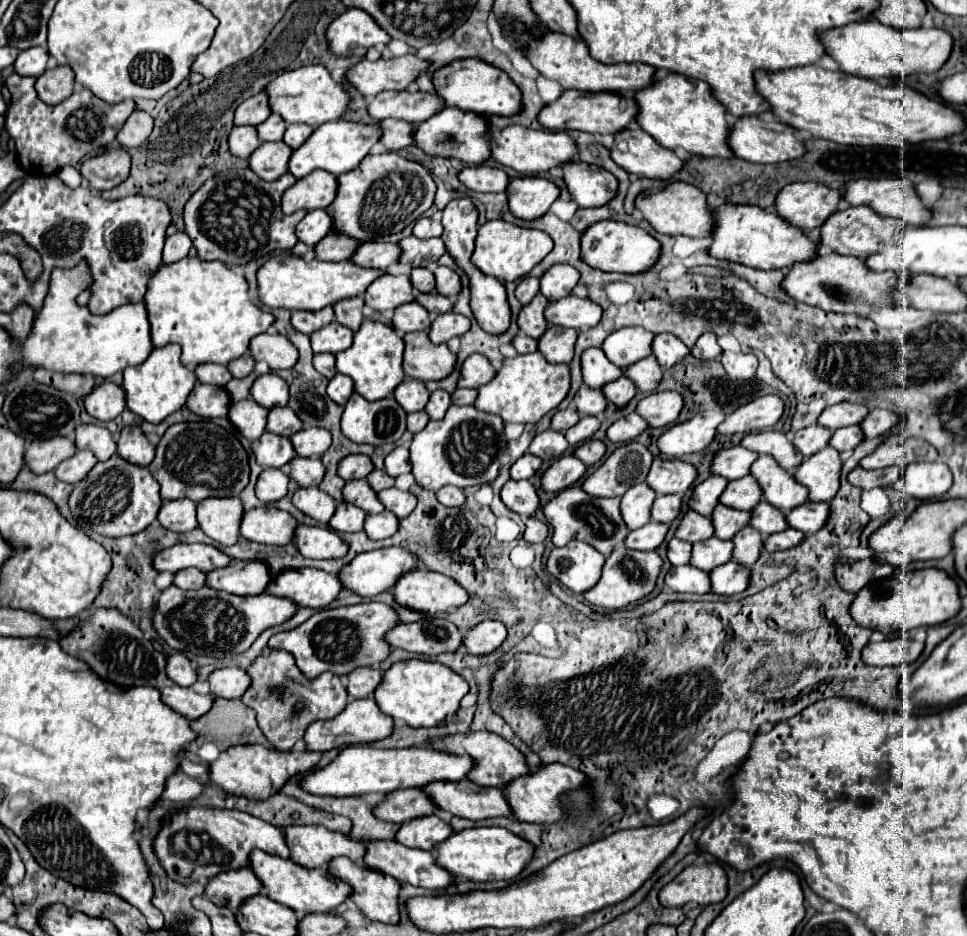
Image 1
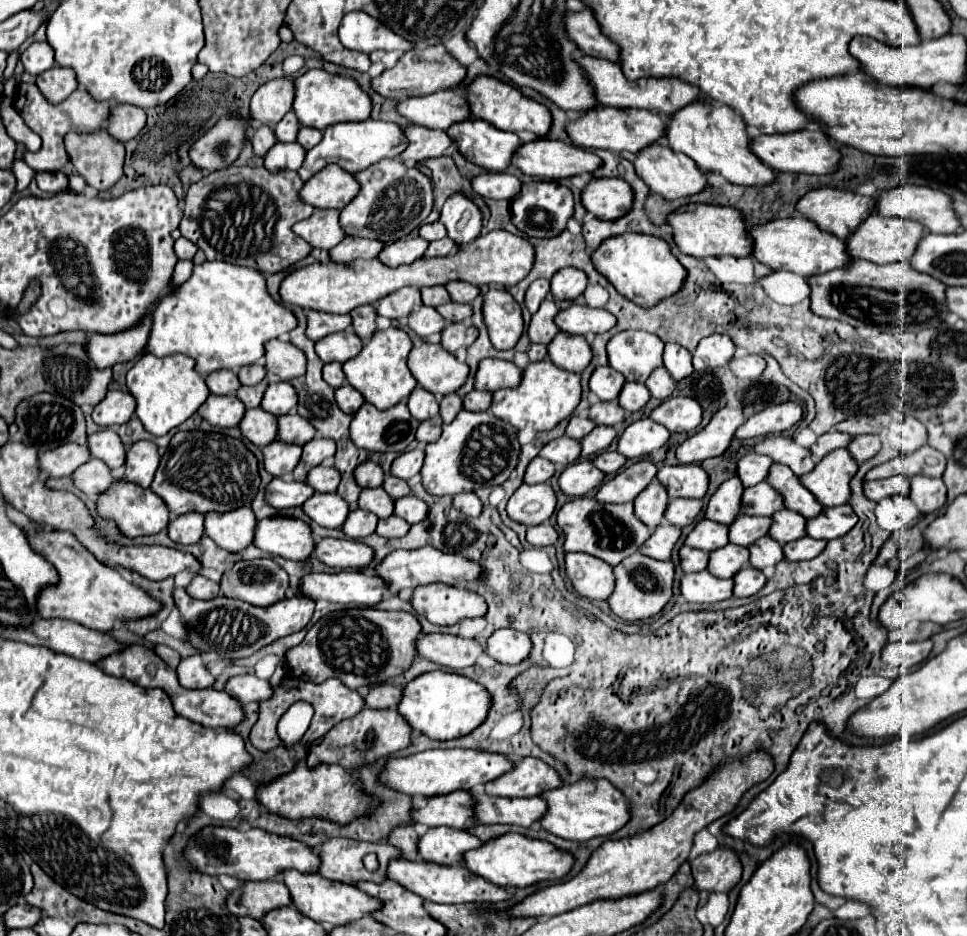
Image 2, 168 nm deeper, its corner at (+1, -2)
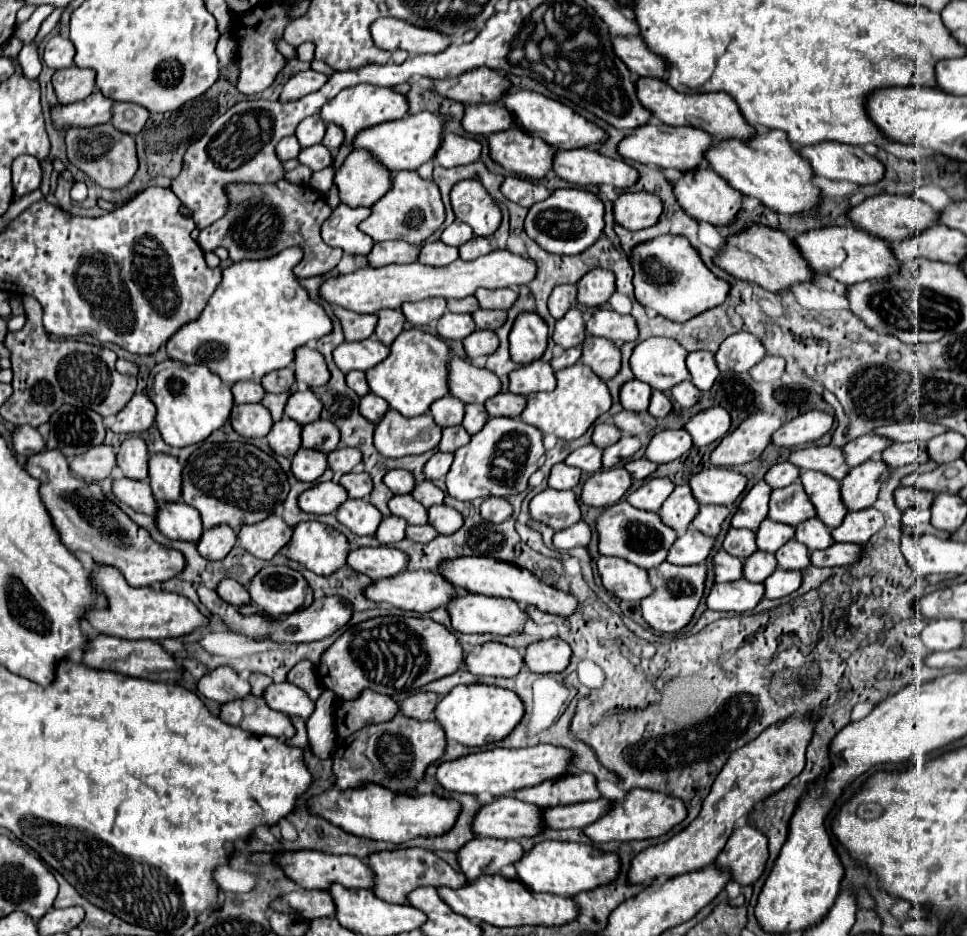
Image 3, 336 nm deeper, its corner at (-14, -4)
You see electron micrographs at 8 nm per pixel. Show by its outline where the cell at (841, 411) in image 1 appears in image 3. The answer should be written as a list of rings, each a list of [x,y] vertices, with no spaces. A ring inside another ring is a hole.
[[[906,421],[906,423],[890,423],[874,429],[876,435],[886,437],[890,441],[920,441],[926,443],[928,437],[936,437],[936,433],[948,431],[942,425],[926,423],[926,421]]]

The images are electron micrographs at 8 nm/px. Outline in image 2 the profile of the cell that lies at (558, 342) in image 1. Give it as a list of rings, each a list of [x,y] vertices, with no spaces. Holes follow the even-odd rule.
[[[557,333],[555,339],[549,343],[549,359],[567,371],[581,373],[593,359],[591,347],[585,337],[581,335],[569,335],[569,333]]]

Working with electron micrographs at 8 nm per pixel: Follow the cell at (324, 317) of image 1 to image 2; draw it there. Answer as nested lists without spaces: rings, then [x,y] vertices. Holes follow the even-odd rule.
[[[307,311],[307,337],[319,341],[331,333],[351,327],[351,315],[331,315],[321,311]]]

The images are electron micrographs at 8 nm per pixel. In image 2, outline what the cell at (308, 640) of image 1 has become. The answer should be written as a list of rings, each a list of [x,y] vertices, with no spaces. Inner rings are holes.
[[[345,609],[333,611],[315,623],[301,645],[287,651],[289,673],[297,679],[323,683],[337,677],[349,689],[375,687],[401,675],[413,665],[417,657],[415,641],[421,635],[421,623],[415,615],[403,611],[379,611],[379,609]]]

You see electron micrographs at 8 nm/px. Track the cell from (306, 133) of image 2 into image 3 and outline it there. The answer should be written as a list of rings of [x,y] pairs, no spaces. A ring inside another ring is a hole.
[[[328,125],[326,129],[326,135],[322,139],[322,143],[334,153],[340,149],[340,145],[344,143],[344,131],[338,127],[338,125]]]

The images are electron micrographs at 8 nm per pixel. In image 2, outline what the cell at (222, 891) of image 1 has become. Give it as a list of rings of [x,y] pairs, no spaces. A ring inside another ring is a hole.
[[[247,881],[239,891],[239,903],[231,903],[229,911],[239,917],[261,919],[269,911],[291,905],[289,889],[283,881]]]

